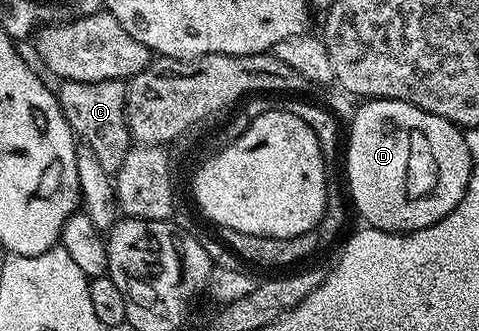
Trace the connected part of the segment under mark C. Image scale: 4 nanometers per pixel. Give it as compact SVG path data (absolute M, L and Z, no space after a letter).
M123 79L110 81L64 81L56 91L62 113L79 142L94 149L94 157L109 173L122 169L126 153L132 150L134 140L128 132L128 83Z

